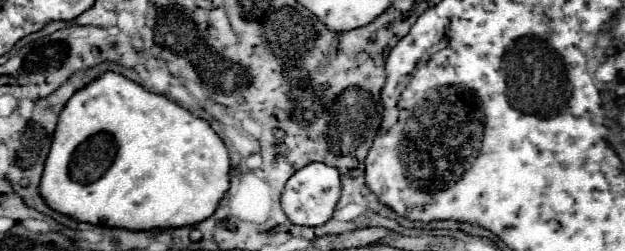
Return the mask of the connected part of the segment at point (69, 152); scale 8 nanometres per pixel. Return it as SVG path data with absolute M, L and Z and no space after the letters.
M107 71L103 75L99 75L97 79L93 79L89 85L85 85L83 89L75 91L71 95L71 99L67 101L67 105L63 107L59 121L57 121L57 129L53 135L53 145L49 151L49 157L45 161L45 171L41 177L41 195L47 201L47 205L59 213L65 213L69 217L75 217L79 221L87 221L87 223L101 223L101 225L109 225L109 227L123 227L123 229L131 229L131 231L147 231L147 229L171 229L171 227L187 227L187 225L197 225L205 219L209 219L221 197L225 195L225 191L229 189L229 151L223 143L223 139L211 129L209 121L195 117L193 113L189 113L187 109L183 109L181 105L177 105L175 101L151 93L145 87L141 87L139 83L123 77L121 73L115 71Z

